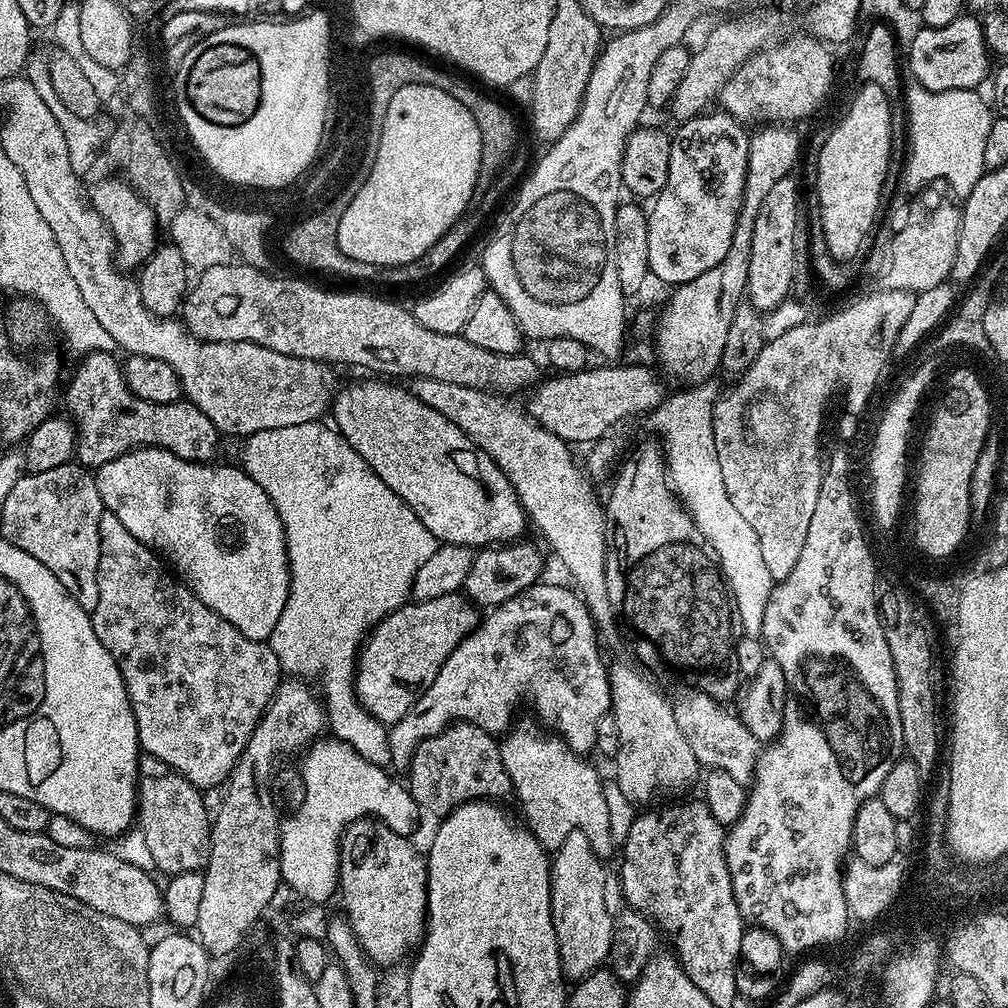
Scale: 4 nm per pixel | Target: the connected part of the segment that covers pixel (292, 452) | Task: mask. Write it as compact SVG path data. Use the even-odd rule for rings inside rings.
M311 420L298 426L262 430L243 441L242 467L266 490L284 524L284 543L288 545L288 597L270 643L281 673L305 682L320 676L319 691L331 735L349 744L362 758L384 766L392 758L388 728L371 716L356 697L356 665L368 633L387 620L390 613L409 603L418 566L434 554L438 541L422 526L414 510L374 474L362 454L351 448L335 427L325 424Z

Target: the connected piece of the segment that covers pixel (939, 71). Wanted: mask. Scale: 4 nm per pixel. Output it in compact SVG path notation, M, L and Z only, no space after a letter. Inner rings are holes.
M961 14L957 20L950 22L950 26L941 28L919 29L920 33L912 40L906 56L906 68L912 71L917 85L931 92L945 92L946 90L976 90L980 83L987 81L990 76L988 59L990 53L988 44L984 40L984 25L969 14Z

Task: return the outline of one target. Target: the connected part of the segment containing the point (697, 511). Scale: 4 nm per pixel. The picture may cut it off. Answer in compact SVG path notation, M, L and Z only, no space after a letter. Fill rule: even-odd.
M713 378L702 384L685 387L684 392L669 395L650 413L654 427L660 431L659 439L668 466L668 478L681 501L686 505L689 514L700 530L703 543L710 549L711 555L718 561L718 567L724 574L724 583L728 585L730 599L734 605L734 616L744 629L743 635L760 636L762 618L766 614L766 602L770 598L774 581L770 570L766 570L766 561L762 558L762 546L758 542L758 534L754 534L754 526L738 514L734 502L730 502L730 494L726 494L726 482L722 482L722 466L718 466L718 450L714 446L714 426L712 425L712 406L720 399L719 379Z

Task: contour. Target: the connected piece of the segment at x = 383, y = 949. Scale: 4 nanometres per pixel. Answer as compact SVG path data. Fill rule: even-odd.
M375 818L354 821L340 839L338 900L344 903L343 915L354 930L361 950L377 966L399 965L404 954L411 953L423 941L426 931L428 862L425 853L421 849L419 852L412 843L409 837L394 834L394 830Z

